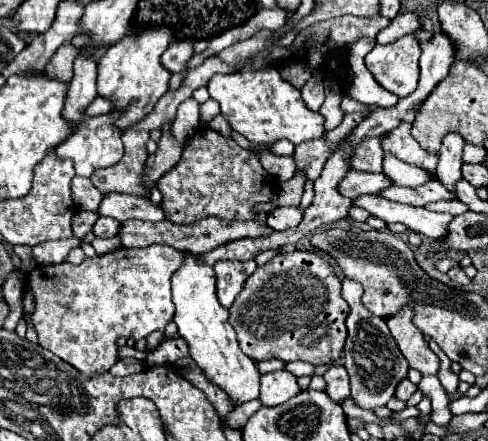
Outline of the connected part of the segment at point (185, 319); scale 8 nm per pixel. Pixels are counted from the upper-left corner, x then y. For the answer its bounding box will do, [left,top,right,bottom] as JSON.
[173,252,259,404]

